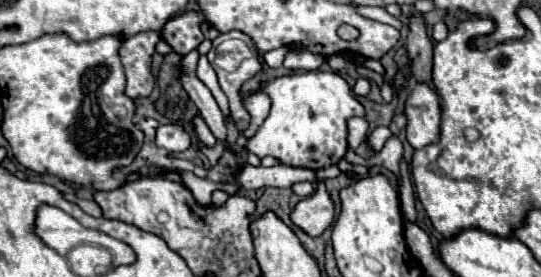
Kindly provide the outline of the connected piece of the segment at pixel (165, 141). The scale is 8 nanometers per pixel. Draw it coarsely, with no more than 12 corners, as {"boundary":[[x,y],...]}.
{"boundary":[[161,125],[157,145],[169,153],[189,149],[191,137],[181,125]]}

